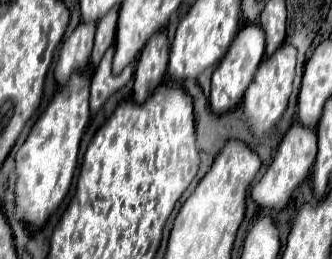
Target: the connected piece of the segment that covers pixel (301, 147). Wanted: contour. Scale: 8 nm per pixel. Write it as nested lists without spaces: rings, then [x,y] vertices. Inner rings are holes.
[[[294,123],[288,133],[284,135],[272,165],[268,167],[268,171],[264,173],[264,177],[252,187],[252,199],[256,201],[256,205],[260,207],[268,207],[268,209],[284,209],[294,193],[294,189],[308,177],[314,159],[316,159],[316,131],[310,127],[302,127],[300,123]]]

